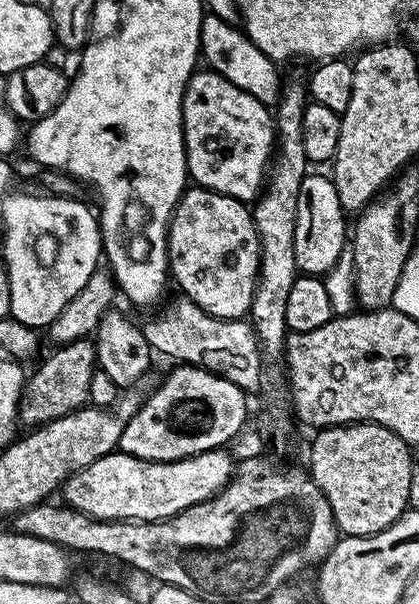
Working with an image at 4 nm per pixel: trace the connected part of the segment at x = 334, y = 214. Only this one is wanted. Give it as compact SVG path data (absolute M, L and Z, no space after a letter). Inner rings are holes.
M327 174L305 175L302 189L298 189L298 221L294 225L294 257L297 268L303 274L324 277L341 262L340 254L346 251L344 218L346 212L331 178Z

